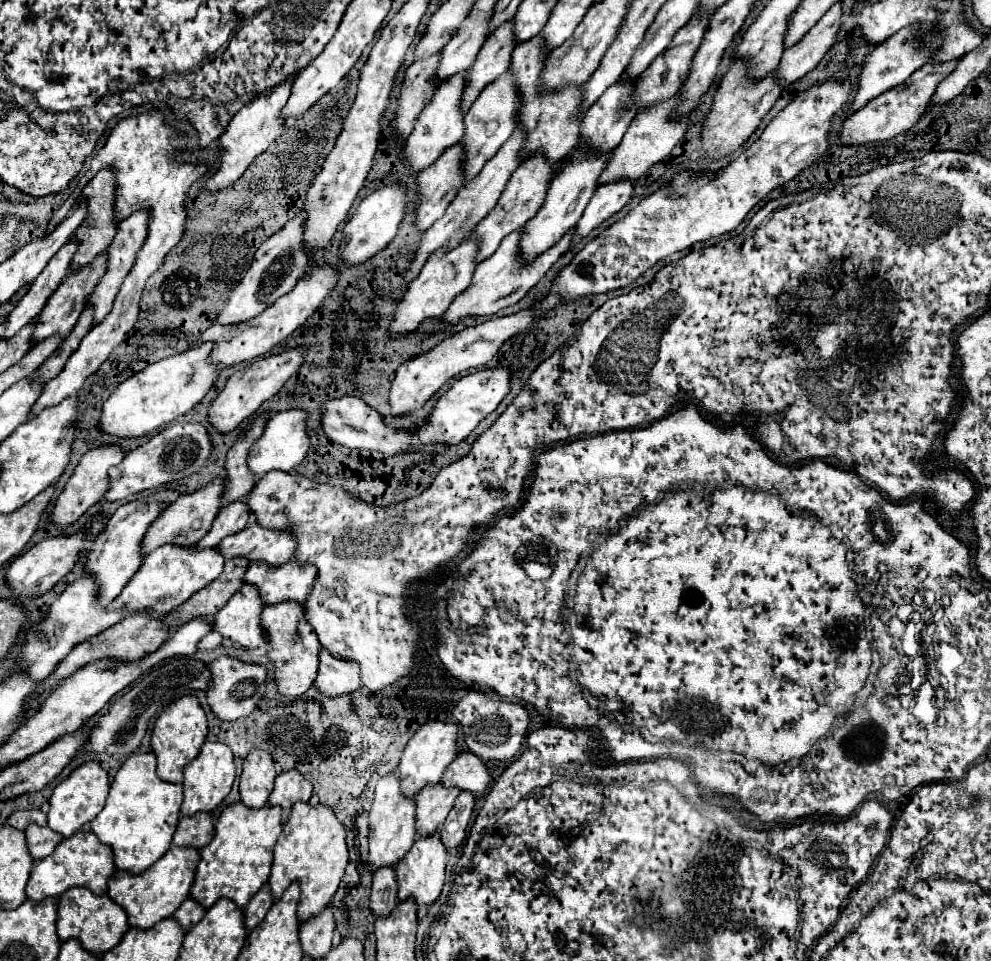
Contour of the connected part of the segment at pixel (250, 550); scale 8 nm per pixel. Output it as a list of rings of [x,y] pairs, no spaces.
[[[257,521],[249,527],[241,529],[235,535],[223,539],[217,547],[225,551],[225,557],[247,557],[247,559],[261,559],[269,565],[277,567],[287,563],[297,549],[297,539],[289,529],[263,529]]]

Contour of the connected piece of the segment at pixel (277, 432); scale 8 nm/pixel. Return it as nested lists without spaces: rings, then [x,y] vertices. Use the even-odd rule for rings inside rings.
[[[289,409],[289,411],[279,411],[271,415],[265,433],[261,435],[259,441],[253,443],[249,451],[249,467],[257,475],[265,475],[271,469],[281,469],[281,471],[291,471],[297,467],[309,453],[311,439],[309,439],[309,429],[307,429],[307,411],[305,409]]]

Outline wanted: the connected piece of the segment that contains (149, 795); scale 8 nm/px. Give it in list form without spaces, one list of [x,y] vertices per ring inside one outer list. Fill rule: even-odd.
[[[153,753],[129,755],[111,783],[103,811],[91,821],[91,831],[99,841],[113,847],[117,869],[141,873],[171,847],[183,803],[183,787],[159,779],[155,763],[157,759]]]

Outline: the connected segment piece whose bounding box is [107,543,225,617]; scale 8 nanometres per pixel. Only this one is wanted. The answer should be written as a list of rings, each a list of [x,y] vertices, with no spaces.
[[[167,543],[165,547],[159,547],[157,551],[153,551],[145,557],[141,571],[137,571],[137,575],[133,575],[131,583],[123,587],[121,595],[117,599],[113,599],[113,603],[109,603],[107,609],[117,609],[117,607],[127,607],[129,611],[151,609],[151,613],[155,617],[167,615],[179,603],[187,601],[193,593],[197,593],[199,589],[203,589],[211,581],[215,581],[223,571],[223,563],[225,563],[225,557],[217,547],[197,549],[195,545],[183,547],[183,545]]]

